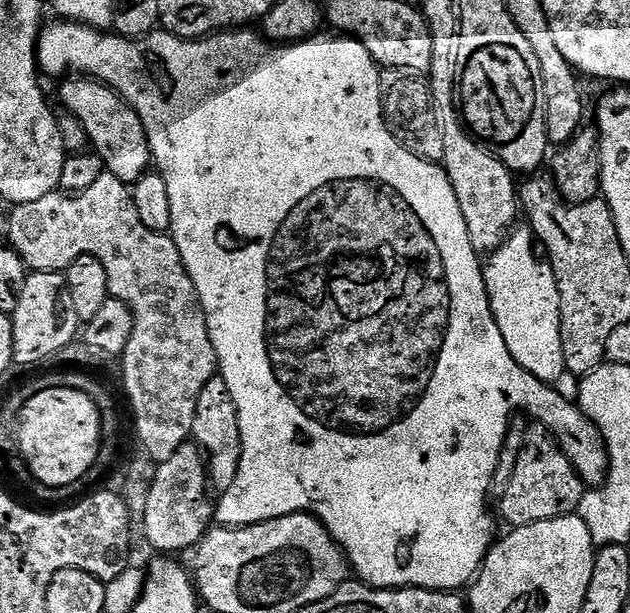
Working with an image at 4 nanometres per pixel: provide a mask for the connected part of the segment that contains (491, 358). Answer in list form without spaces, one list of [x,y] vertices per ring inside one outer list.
[[[54,20],[54,23],[43,25],[41,34],[38,35],[36,53],[38,55],[38,69],[43,75],[51,74],[52,77],[61,79],[63,76],[85,76],[99,82],[106,83],[111,90],[122,97],[130,107],[140,116],[144,124],[144,132],[148,136],[150,156],[157,173],[164,176],[164,184],[168,184],[168,201],[172,203],[172,224],[170,225],[170,237],[174,239],[176,248],[184,260],[184,268],[188,268],[188,276],[192,276],[192,284],[196,284],[196,292],[200,296],[200,304],[204,308],[204,316],[208,324],[208,332],[212,344],[216,348],[218,357],[218,369],[220,376],[228,384],[228,392],[232,392],[232,400],[236,404],[236,412],[240,416],[240,440],[242,441],[242,455],[240,456],[240,468],[236,480],[232,480],[232,488],[228,488],[217,499],[216,522],[219,526],[248,526],[252,520],[265,520],[267,518],[279,518],[285,514],[311,513],[328,528],[335,542],[342,547],[346,554],[347,563],[352,567],[359,579],[367,586],[379,590],[391,588],[405,588],[419,586],[425,590],[453,590],[461,591],[469,587],[477,573],[482,568],[482,561],[486,559],[486,553],[496,541],[494,535],[494,522],[486,511],[486,493],[491,493],[494,485],[494,473],[500,460],[501,446],[504,444],[506,430],[510,424],[510,417],[515,412],[521,412],[526,416],[533,416],[539,410],[544,417],[550,418],[554,414],[554,426],[552,434],[559,446],[569,447],[571,451],[586,449],[593,438],[596,438],[594,423],[590,417],[582,411],[582,407],[573,401],[566,402],[562,394],[554,391],[553,385],[542,382],[536,376],[532,376],[508,352],[508,344],[504,344],[504,336],[500,336],[500,328],[490,311],[490,297],[486,291],[486,275],[483,263],[480,261],[479,251],[472,248],[472,240],[468,240],[468,224],[464,224],[464,212],[460,212],[460,204],[456,200],[456,192],[452,192],[452,184],[448,180],[445,169],[441,165],[426,162],[422,158],[412,156],[392,136],[392,132],[386,126],[386,118],[382,114],[382,79],[380,67],[374,57],[360,44],[357,38],[349,36],[334,36],[338,38],[322,38],[315,36],[307,38],[305,42],[293,44],[271,44],[262,37],[261,33],[250,28],[231,28],[225,32],[215,32],[205,38],[181,38],[175,34],[155,32],[145,38],[123,38],[117,32],[97,30],[95,26],[85,26],[82,22],[69,20]]]

